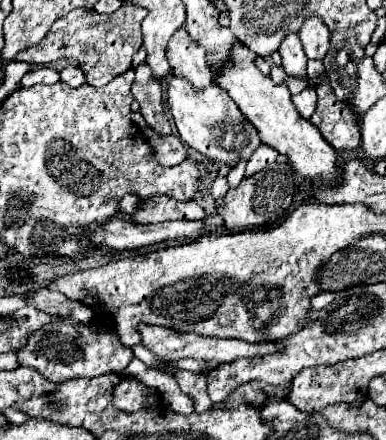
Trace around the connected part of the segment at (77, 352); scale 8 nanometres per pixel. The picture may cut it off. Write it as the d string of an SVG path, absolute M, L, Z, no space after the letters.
M57 317L31 333L27 343L17 349L19 365L29 365L37 369L49 381L67 381L73 377L99 377L107 373L123 373L133 359L131 347L123 347L117 333L103 325L103 317L93 317L89 323L79 323L77 319Z

